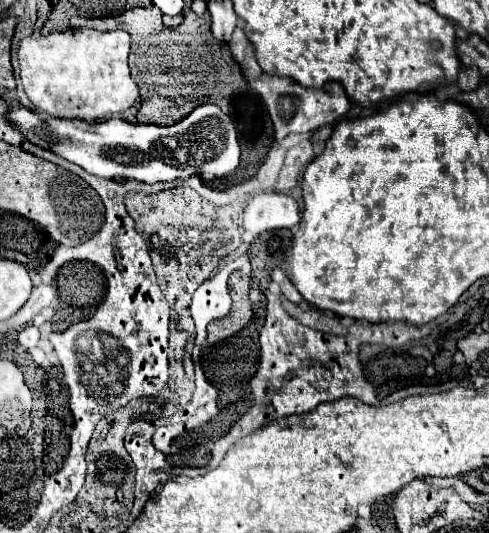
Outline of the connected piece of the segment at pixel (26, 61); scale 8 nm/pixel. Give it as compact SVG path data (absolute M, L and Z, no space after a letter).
M67 29L63 33L49 33L47 37L25 37L21 39L17 57L21 65L21 81L27 97L37 111L49 113L59 119L83 119L95 123L111 113L127 111L129 107L141 103L139 87L129 75L129 45L131 35L127 31L109 31L101 33L95 29Z

